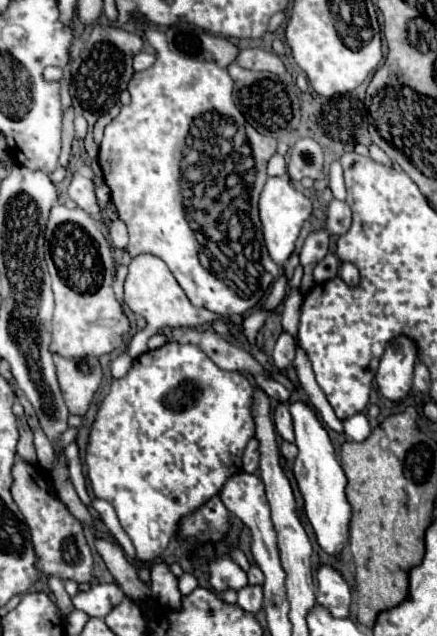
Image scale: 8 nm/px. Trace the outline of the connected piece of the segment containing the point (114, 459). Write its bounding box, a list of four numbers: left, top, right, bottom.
[85,342,255,564]

